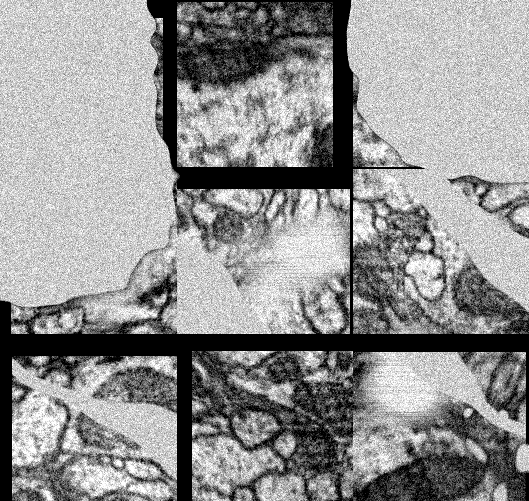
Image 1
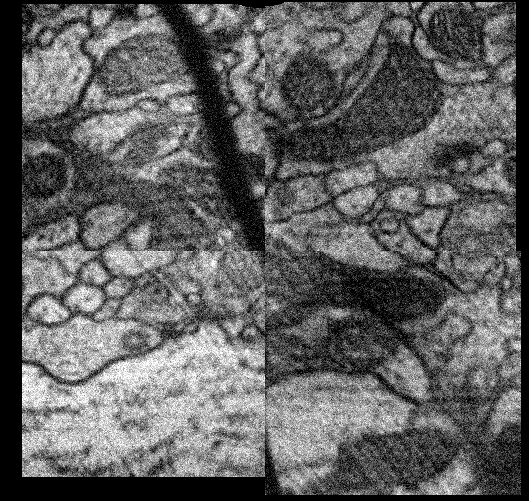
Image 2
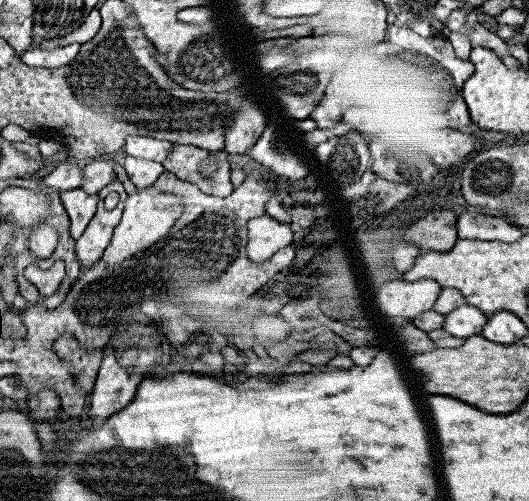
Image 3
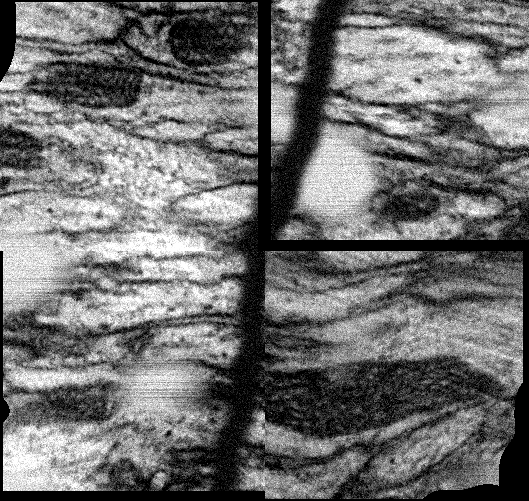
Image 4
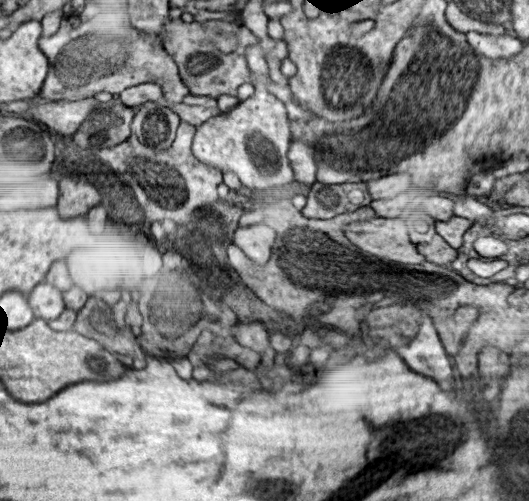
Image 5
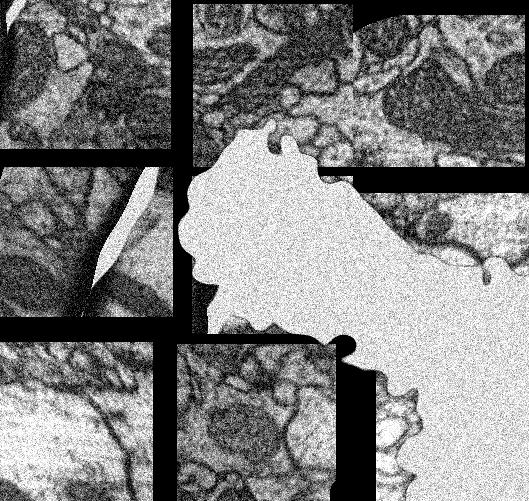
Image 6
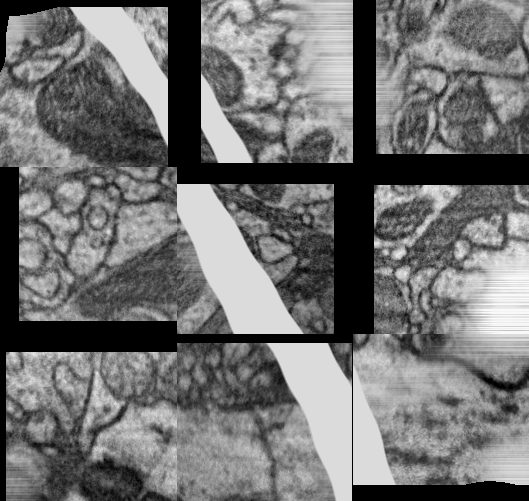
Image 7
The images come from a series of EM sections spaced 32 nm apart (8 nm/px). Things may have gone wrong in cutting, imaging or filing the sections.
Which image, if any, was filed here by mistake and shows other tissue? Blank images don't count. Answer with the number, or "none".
4

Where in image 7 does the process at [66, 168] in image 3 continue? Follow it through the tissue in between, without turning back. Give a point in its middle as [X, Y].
[26, 206]

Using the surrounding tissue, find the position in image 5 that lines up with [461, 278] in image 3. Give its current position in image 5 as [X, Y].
[50, 250]

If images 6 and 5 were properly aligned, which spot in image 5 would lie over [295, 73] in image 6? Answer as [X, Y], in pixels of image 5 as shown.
[94, 193]

